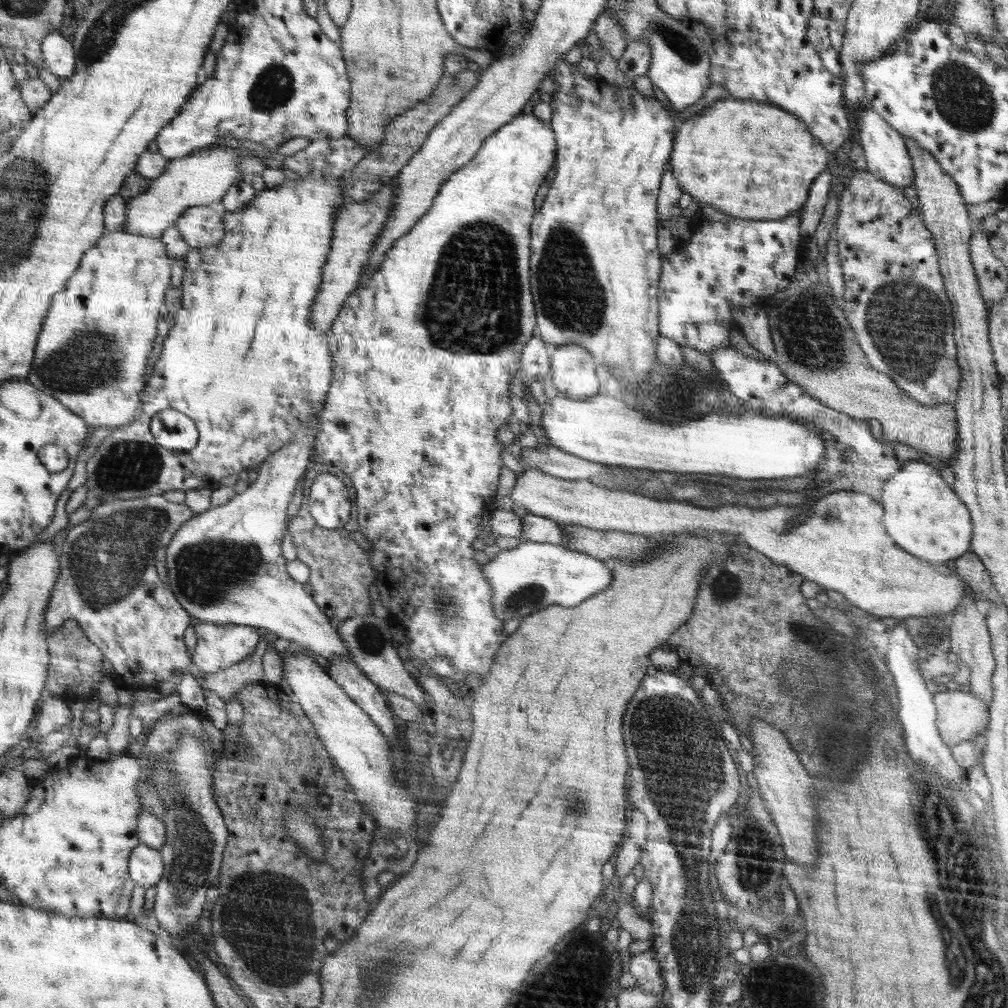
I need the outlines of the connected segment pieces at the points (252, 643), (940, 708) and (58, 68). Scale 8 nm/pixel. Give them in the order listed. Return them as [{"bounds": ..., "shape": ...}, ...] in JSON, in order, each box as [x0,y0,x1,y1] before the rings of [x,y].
[{"bounds":[192,621,259,674],"shape":[[[196,621],[194,628],[197,644],[192,660],[193,665],[203,674],[214,674],[218,670],[239,664],[253,654],[259,643],[258,629],[256,627]]]},{"bounds":[933,690,988,746],"shape":[[[959,690],[933,694],[936,706],[935,724],[948,746],[969,744],[988,724],[986,703],[969,692]]]},{"bounds":[43,31,77,81],"shape":[[[54,31],[43,42],[43,53],[49,69],[64,81],[77,73],[77,52],[73,40],[62,31]]]}]

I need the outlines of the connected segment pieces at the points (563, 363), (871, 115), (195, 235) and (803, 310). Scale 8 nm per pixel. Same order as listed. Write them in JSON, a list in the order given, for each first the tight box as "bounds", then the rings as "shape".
[{"bounds":[552,344,597,399],"shape":[[[577,344],[555,346],[552,357],[554,386],[566,392],[570,398],[583,399],[592,396],[590,386],[597,382],[595,358]]]},{"bounds":[857,106,916,189],"shape":[[[870,106],[861,110],[860,121],[857,125],[859,130],[858,142],[860,142],[860,146],[863,146],[862,152],[870,174],[883,182],[896,186],[898,189],[905,189],[914,184],[916,172],[913,170],[912,158],[904,136],[894,130],[894,127],[890,126],[886,119],[883,119],[882,115]]]},{"bounds":[176,205,225,248],"shape":[[[217,205],[194,206],[181,215],[176,226],[191,248],[214,247],[225,240],[224,216],[224,211]]]},{"bounds":[766,284,960,461],"shape":[[[817,284],[808,292],[790,297],[780,306],[766,307],[776,347],[772,360],[784,376],[824,406],[855,419],[876,418],[882,425],[884,441],[910,446],[941,461],[952,461],[959,453],[960,442],[955,407],[950,403],[924,406],[910,398],[889,375],[874,370],[845,312],[826,293],[826,286]]]}]

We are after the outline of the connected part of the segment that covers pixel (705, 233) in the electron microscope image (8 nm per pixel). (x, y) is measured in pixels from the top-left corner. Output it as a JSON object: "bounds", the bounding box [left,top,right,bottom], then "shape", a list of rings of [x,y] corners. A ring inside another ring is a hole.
{"bounds":[658,210,800,356],"shape":[[[800,210],[798,214],[792,213],[781,219],[754,221],[732,217],[730,223],[695,222],[686,249],[667,254],[666,262],[662,256],[658,288],[660,334],[681,345],[696,348],[704,356],[710,356],[716,349],[730,347],[730,329],[737,328],[733,320],[734,308],[760,307],[759,303],[763,304],[790,284],[800,262],[800,240]]]}

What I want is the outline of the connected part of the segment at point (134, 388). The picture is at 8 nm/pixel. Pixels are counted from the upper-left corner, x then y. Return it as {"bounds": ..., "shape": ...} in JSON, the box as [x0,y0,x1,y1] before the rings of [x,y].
{"bounds":[28,231,170,431],"shape":[[[123,231],[107,233],[98,242],[96,248],[86,253],[81,269],[73,276],[67,290],[58,293],[55,297],[53,309],[50,310],[49,317],[46,319],[41,332],[33,372],[30,373],[28,380],[32,381],[42,392],[57,398],[70,407],[70,410],[82,415],[82,418],[85,418],[86,422],[94,428],[106,426],[108,431],[113,431],[120,426],[129,425],[137,416],[137,410],[141,406],[141,393],[144,392],[146,384],[146,380],[144,380],[146,364],[150,360],[154,338],[156,338],[156,326],[154,324],[158,324],[158,316],[160,316],[158,312],[160,312],[160,306],[164,304],[164,296],[166,296],[164,292],[168,290],[168,286],[170,286],[170,257],[165,244],[160,239],[147,238],[138,234],[127,234]]]}

